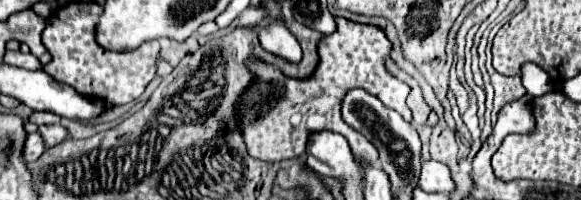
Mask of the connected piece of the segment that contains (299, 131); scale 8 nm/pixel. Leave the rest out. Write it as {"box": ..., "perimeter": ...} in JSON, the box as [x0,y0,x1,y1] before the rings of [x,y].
{"box":[236,17,412,171],"perimeter":[[[334,17],[336,31],[324,35],[318,41],[318,65],[308,79],[292,79],[286,77],[278,67],[272,63],[264,63],[258,57],[248,57],[246,67],[254,75],[252,83],[240,95],[236,103],[238,127],[246,149],[252,157],[264,161],[284,161],[284,159],[298,159],[306,153],[306,143],[310,133],[330,129],[344,135],[354,151],[354,159],[362,171],[362,159],[366,163],[378,161],[378,151],[356,131],[352,129],[340,115],[342,99],[346,91],[360,87],[370,95],[378,97],[386,107],[400,111],[406,121],[412,121],[410,109],[406,107],[406,97],[410,93],[410,85],[394,77],[386,69],[386,57],[392,53],[392,43],[388,41],[386,33],[376,25],[356,23],[344,17]]]}

